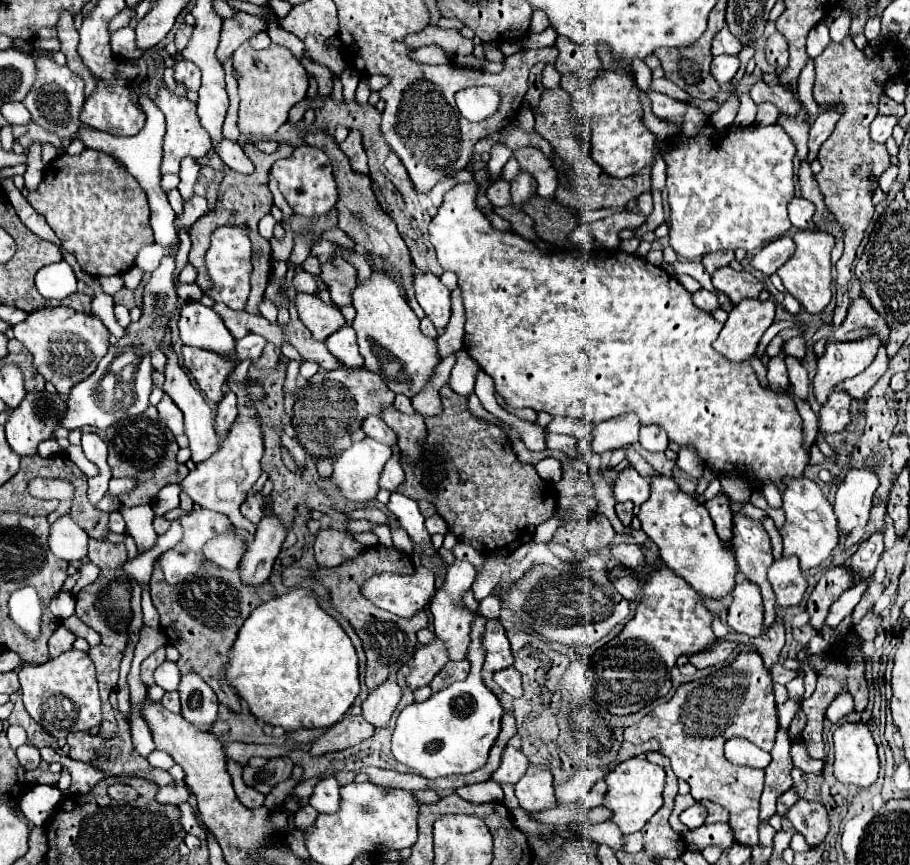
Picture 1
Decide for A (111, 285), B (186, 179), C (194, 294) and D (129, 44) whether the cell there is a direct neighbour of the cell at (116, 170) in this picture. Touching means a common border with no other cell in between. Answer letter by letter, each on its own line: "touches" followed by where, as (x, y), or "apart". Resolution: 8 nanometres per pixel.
A: touches (110, 275)
B: apart
C: apart
D: apart

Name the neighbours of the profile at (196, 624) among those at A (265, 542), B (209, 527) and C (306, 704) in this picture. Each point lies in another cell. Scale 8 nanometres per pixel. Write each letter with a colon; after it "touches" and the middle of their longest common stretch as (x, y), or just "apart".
A: touches (250, 584)
B: touches (179, 582)
C: touches (230, 649)

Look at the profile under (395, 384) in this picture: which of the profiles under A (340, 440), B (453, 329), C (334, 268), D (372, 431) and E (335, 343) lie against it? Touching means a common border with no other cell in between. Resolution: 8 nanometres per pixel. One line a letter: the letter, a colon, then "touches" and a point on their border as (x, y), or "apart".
A: touches (381, 379)
B: touches (437, 348)
C: touches (351, 292)
D: apart
E: touches (357, 345)

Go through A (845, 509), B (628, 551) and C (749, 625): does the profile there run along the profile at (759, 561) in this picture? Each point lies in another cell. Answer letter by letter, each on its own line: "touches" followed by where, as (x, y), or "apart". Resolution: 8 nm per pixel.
A: apart
B: apart
C: touches (760, 594)

